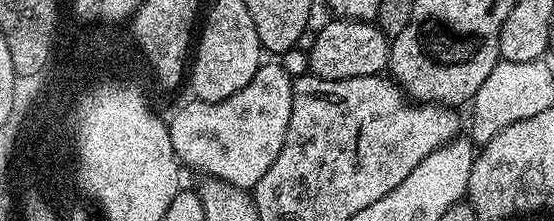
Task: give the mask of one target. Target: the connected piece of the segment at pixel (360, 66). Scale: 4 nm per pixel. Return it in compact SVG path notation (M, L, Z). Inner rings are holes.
M334 17L315 36L315 46L308 53L309 74L323 80L351 80L359 76L381 74L389 64L390 39L373 22L356 22Z

